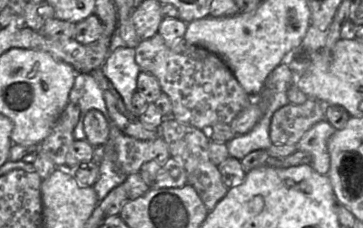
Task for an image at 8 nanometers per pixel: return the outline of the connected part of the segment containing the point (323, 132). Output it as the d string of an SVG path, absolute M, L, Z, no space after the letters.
M323 119L312 126L296 144L298 150L311 153L311 166L324 175L328 175L330 169L328 140L335 131L336 128Z

